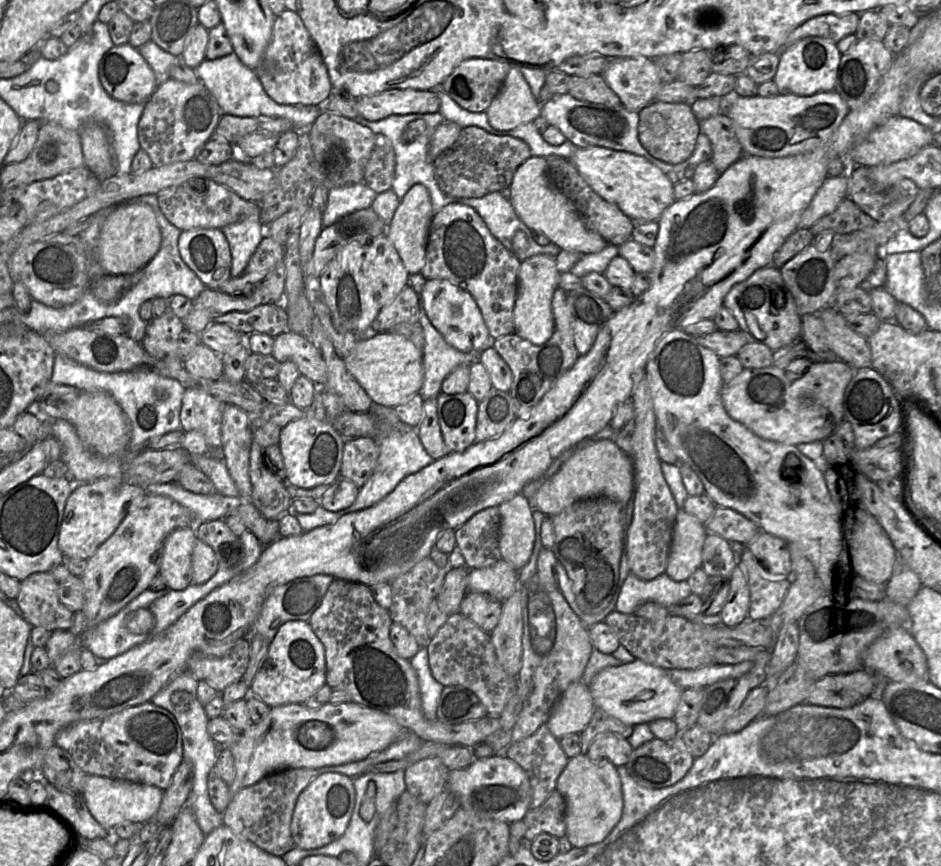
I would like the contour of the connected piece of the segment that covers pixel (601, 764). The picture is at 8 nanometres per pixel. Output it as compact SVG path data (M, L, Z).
M580 753L569 759L557 780L556 789L566 802L566 836L572 847L585 847L603 841L622 816L622 784L617 767L609 760L592 761Z

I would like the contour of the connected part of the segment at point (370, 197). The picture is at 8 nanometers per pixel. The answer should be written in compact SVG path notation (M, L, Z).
M364 182L330 189L322 214L322 227L328 227L354 211L370 208L376 195Z

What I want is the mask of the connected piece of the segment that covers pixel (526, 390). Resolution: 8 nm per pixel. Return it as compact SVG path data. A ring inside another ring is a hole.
M557 288L552 298L554 331L552 336L541 345L535 345L523 339L515 332L492 340L493 348L510 367L512 385L509 394L515 405L515 417L528 418L531 409L553 387L556 381L573 367L579 358L572 330L572 317L566 301L567 292Z

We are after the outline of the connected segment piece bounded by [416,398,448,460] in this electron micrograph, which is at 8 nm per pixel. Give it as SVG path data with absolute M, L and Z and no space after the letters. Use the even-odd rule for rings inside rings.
M436 398L423 401L422 418L416 432L424 449L434 460L448 454L438 422Z

